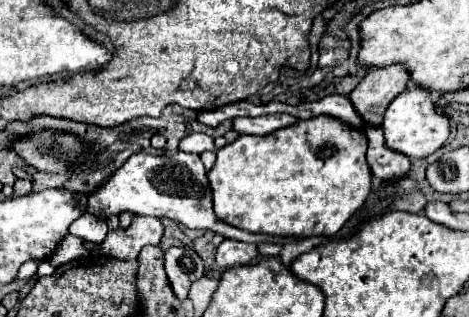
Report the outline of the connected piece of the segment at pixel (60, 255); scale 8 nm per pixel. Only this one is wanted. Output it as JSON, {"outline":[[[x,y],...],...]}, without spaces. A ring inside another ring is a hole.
{"outline":[[[64,237],[58,245],[58,249],[54,251],[54,257],[50,257],[50,265],[52,267],[60,267],[68,261],[74,261],[74,259],[80,259],[80,257],[88,257],[90,251],[82,245],[84,241],[80,237]]]}

